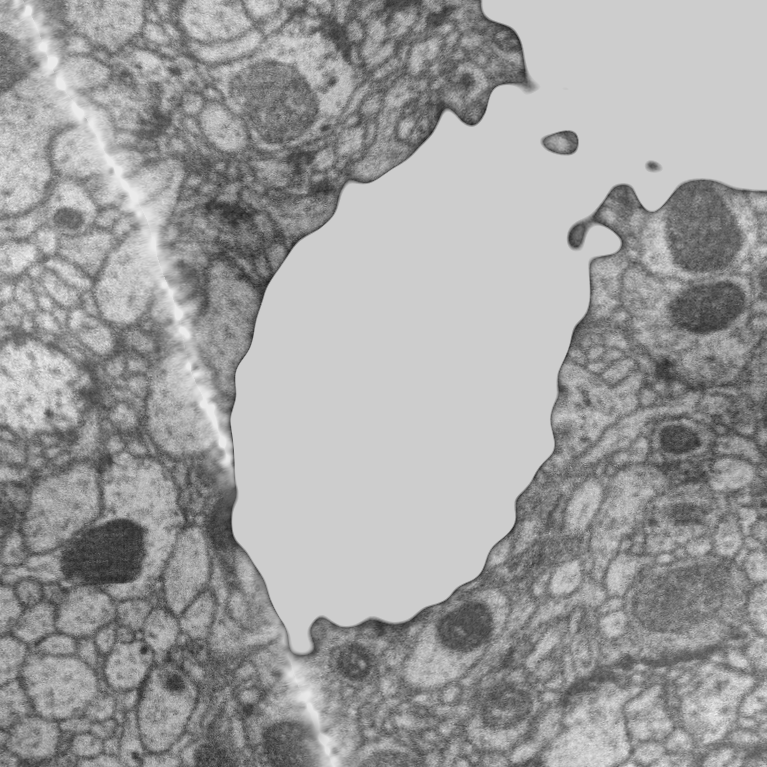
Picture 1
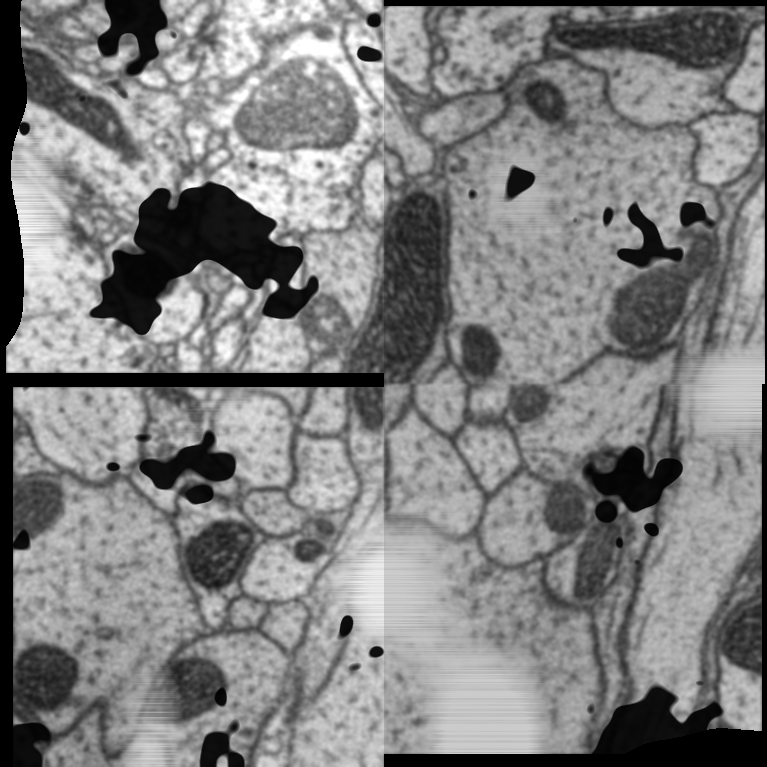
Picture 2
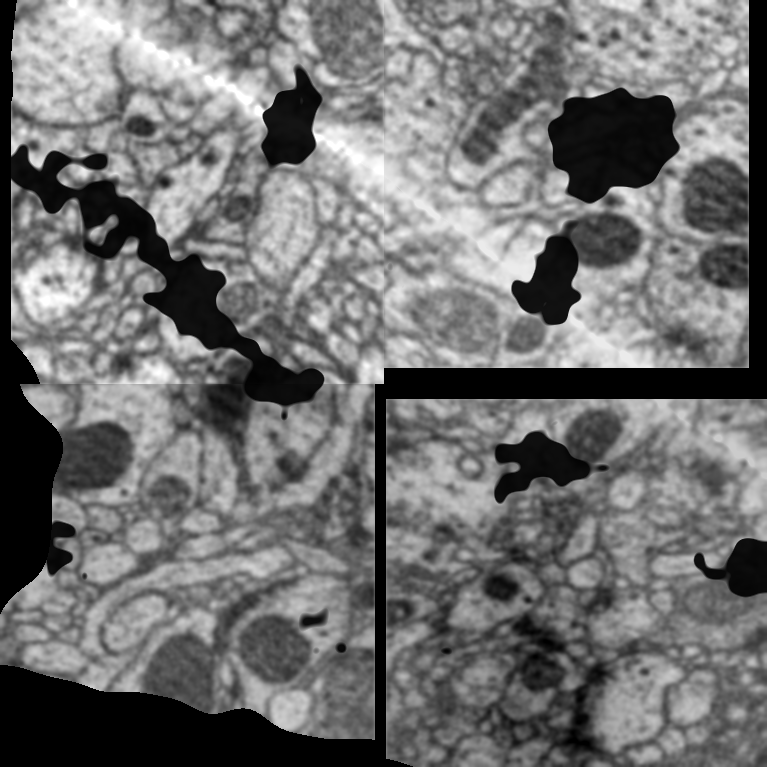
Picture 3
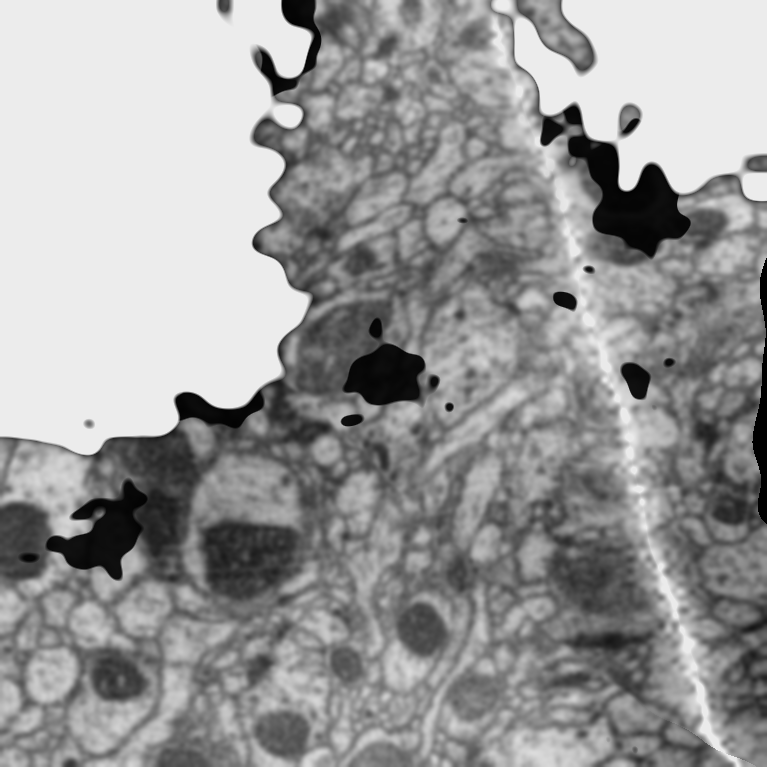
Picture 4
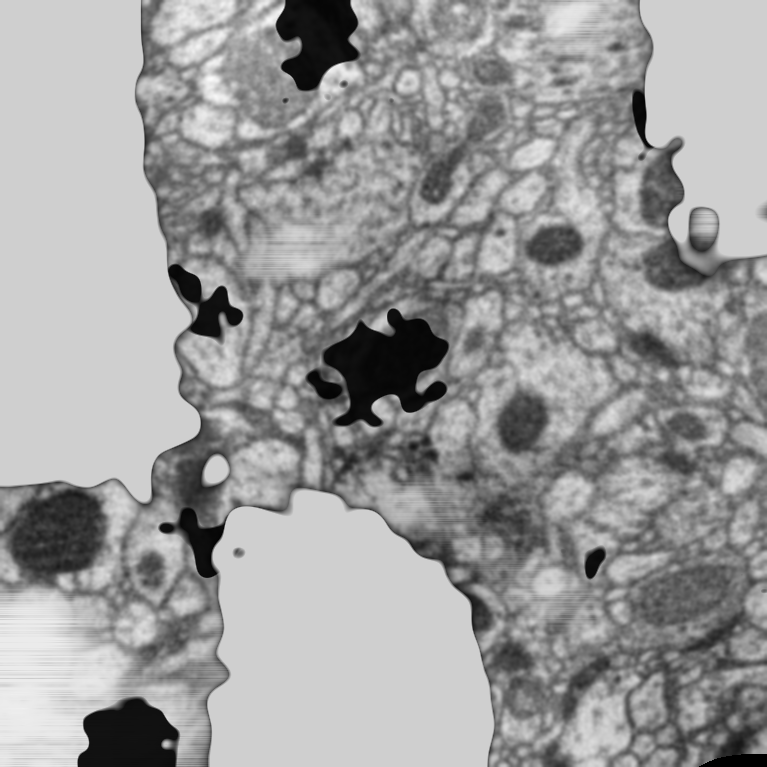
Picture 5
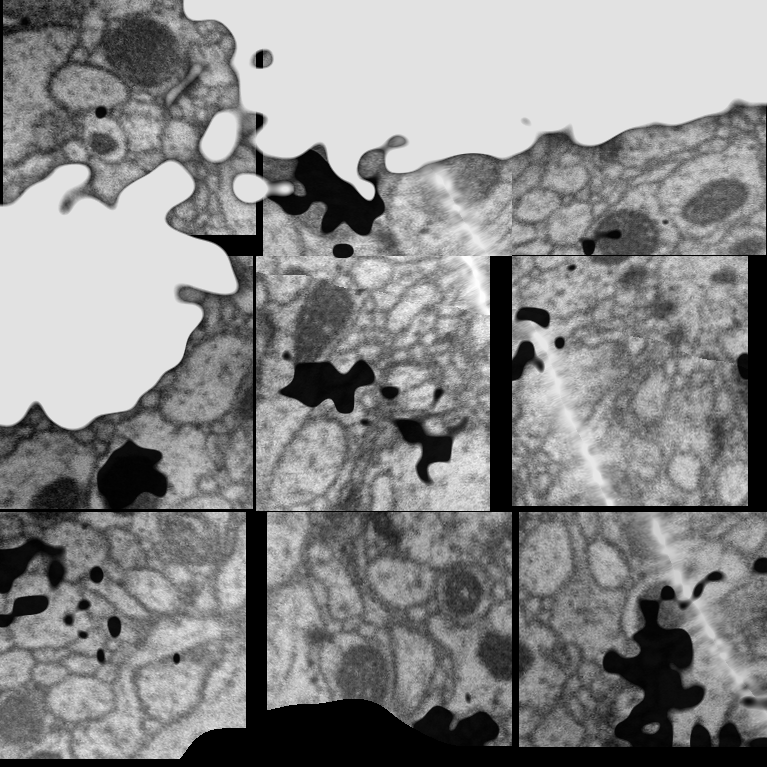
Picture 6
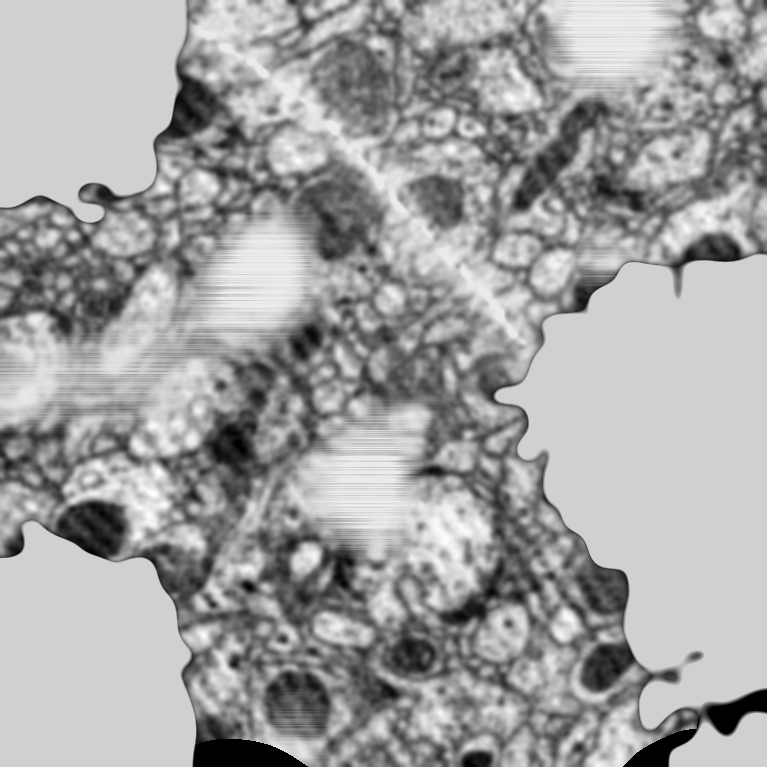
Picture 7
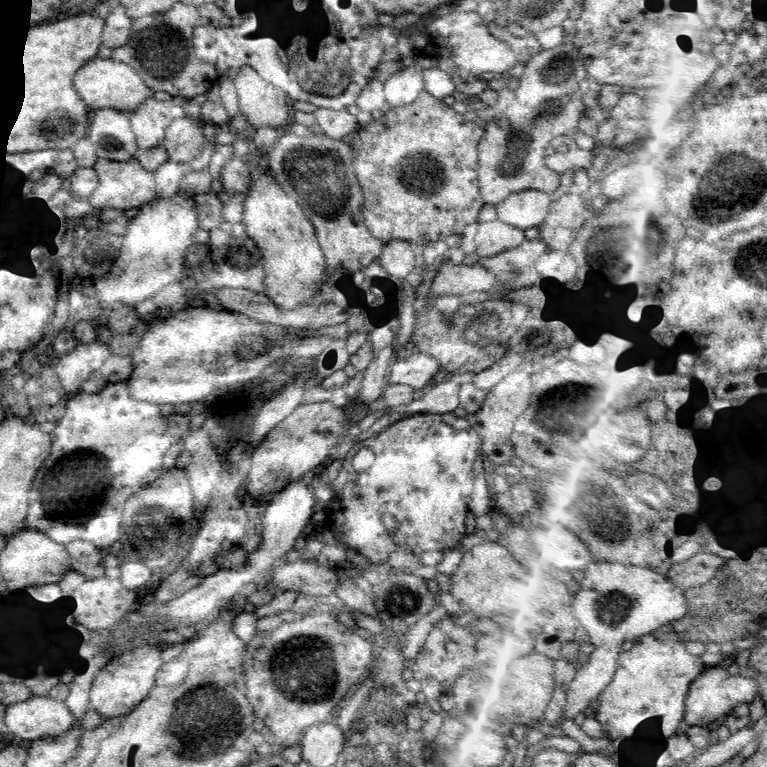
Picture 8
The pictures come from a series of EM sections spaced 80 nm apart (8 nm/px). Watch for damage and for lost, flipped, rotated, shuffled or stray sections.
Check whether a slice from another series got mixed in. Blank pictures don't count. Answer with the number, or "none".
2

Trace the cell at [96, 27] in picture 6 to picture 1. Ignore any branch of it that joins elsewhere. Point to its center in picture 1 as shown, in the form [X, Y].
[75, 72]

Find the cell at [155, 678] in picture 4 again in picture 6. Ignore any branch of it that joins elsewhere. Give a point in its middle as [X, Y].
[166, 689]

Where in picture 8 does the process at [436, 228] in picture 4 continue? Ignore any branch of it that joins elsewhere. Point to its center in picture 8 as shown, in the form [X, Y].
[557, 268]

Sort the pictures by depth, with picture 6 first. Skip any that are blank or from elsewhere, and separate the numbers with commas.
6, 7, 8, 3, 5, 1, 4

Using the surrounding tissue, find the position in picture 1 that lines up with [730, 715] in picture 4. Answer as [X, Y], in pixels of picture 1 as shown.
[758, 754]

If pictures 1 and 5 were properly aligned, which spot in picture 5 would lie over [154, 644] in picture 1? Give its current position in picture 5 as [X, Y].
[127, 641]

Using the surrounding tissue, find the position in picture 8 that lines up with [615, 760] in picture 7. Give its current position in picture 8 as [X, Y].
[642, 701]

